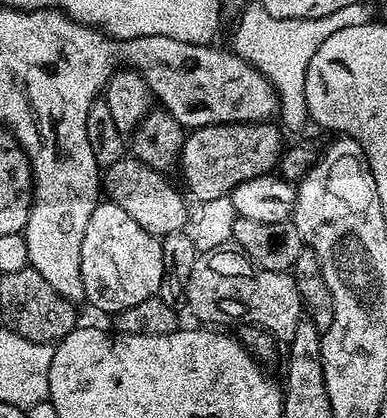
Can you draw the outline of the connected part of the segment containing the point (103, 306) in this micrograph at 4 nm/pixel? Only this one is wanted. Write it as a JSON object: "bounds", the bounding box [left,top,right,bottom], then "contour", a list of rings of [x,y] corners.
{"bounds":[82,202,164,314],"contour":[[[111,202],[96,205],[90,222],[86,222],[86,235],[82,237],[82,286],[84,300],[100,312],[115,314],[146,302],[146,298],[160,291],[164,259],[157,237],[150,235],[122,206]]]}

